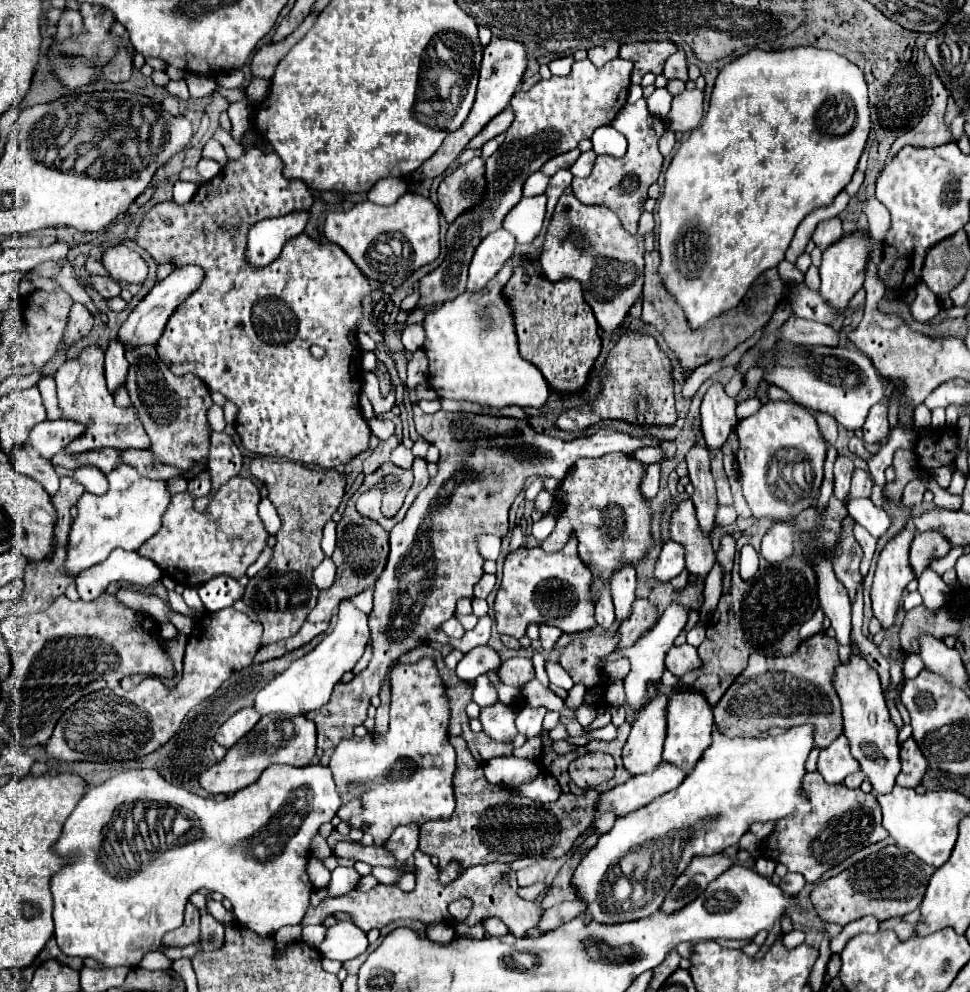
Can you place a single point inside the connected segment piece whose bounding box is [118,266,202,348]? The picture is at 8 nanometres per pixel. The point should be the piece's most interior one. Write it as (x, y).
(146, 322)

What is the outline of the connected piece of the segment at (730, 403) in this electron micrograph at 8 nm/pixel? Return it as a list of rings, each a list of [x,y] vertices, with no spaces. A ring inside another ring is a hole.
[[[712,384],[702,402],[702,436],[712,452],[718,452],[726,444],[738,424],[734,410],[736,400],[726,396],[720,384]]]

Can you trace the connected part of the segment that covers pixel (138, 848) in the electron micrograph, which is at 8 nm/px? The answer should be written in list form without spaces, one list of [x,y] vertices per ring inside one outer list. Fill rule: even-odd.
[[[274,764],[274,766],[266,768],[254,784],[238,790],[236,794],[228,796],[226,800],[200,798],[192,792],[186,792],[178,786],[168,784],[164,778],[160,778],[160,774],[156,770],[124,770],[116,776],[112,776],[110,780],[106,780],[104,784],[88,788],[86,794],[82,796],[82,800],[78,802],[78,806],[74,808],[74,812],[70,814],[70,818],[66,820],[62,836],[54,846],[54,850],[60,856],[72,858],[72,864],[64,866],[52,878],[54,926],[56,926],[54,936],[58,940],[60,950],[68,956],[94,958],[96,962],[100,962],[104,966],[128,966],[128,968],[138,966],[146,952],[158,950],[162,946],[162,936],[166,932],[176,930],[178,926],[182,926],[182,916],[184,916],[184,906],[188,902],[188,896],[194,894],[196,890],[202,890],[202,888],[206,888],[210,892],[220,892],[224,898],[228,898],[232,902],[232,912],[234,912],[238,924],[242,924],[244,928],[254,930],[260,936],[274,936],[282,926],[300,924],[300,920],[304,918],[304,912],[310,904],[308,902],[310,892],[314,890],[312,882],[308,880],[308,874],[306,874],[306,864],[308,864],[308,858],[310,858],[310,842],[312,842],[314,834],[318,832],[318,828],[324,822],[330,822],[334,818],[334,814],[338,812],[340,806],[342,806],[342,802],[340,802],[340,796],[336,792],[336,786],[334,786],[332,772],[330,772],[330,768],[326,768],[322,764],[308,764],[308,766],[300,766],[300,768]]]

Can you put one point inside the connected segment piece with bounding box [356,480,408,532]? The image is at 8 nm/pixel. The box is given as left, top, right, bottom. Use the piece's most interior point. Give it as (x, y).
(368, 504)

